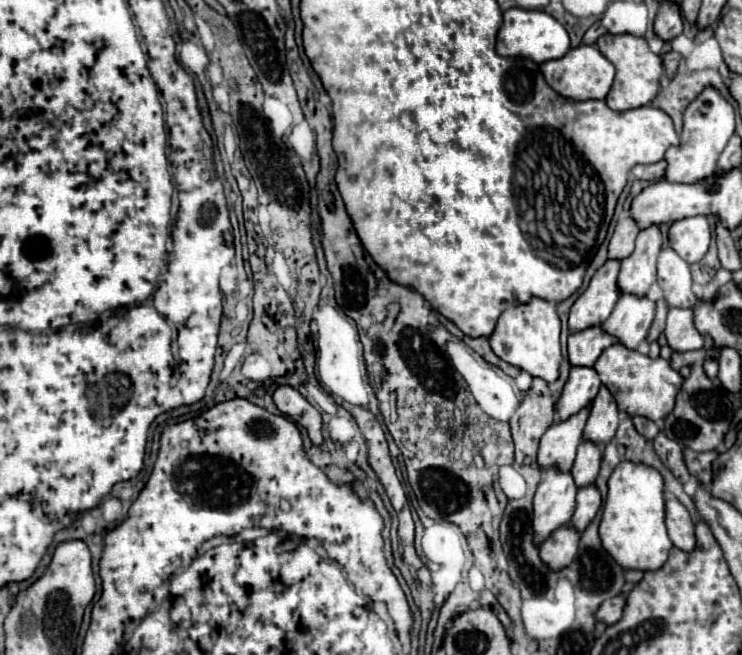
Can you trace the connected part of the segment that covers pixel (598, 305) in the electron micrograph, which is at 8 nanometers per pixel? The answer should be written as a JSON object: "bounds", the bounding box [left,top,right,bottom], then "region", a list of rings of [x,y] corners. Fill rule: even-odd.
{"bounds":[570,260,620,332],"region":[[[608,260],[588,284],[588,290],[570,308],[570,332],[584,330],[586,326],[602,324],[620,298],[618,288],[620,260]]]}

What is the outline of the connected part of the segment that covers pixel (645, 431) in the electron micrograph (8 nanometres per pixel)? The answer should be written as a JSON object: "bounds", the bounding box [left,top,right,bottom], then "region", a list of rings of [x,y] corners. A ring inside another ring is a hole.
{"bounds":[632,416,660,438],"region":[[[632,416],[632,420],[634,420],[636,430],[638,430],[642,436],[646,436],[646,438],[654,438],[654,436],[660,432],[658,426],[656,426],[652,420],[644,418],[644,416]]]}

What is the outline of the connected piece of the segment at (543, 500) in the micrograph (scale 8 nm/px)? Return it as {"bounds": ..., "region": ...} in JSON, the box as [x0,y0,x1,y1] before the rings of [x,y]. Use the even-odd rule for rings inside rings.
{"bounds":[534,466,578,544],"region":[[[558,466],[544,470],[534,496],[534,542],[542,544],[550,532],[570,522],[576,510],[576,494],[578,486],[570,472],[562,472]]]}

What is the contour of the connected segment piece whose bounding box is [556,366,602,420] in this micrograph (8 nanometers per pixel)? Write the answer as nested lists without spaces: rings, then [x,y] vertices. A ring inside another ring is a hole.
[[[572,366],[566,382],[566,394],[562,394],[562,402],[558,402],[558,418],[570,418],[570,414],[582,410],[586,402],[596,398],[600,386],[600,376],[592,366]]]

